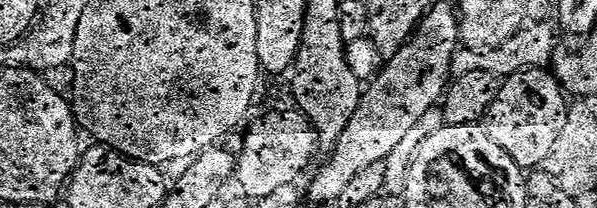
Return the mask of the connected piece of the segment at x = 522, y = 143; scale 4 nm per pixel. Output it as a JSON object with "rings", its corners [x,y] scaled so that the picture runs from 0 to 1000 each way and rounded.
{"rings":[[[886,322],[856,356],[839,404],[834,476],[821,529],[824,663],[841,707],[841,726],[848,726],[848,745],[854,745],[854,764],[861,764],[873,817],[896,817],[921,764],[945,625],[953,519],[953,471],[938,423],[938,394],[921,361],[916,327]]]}

